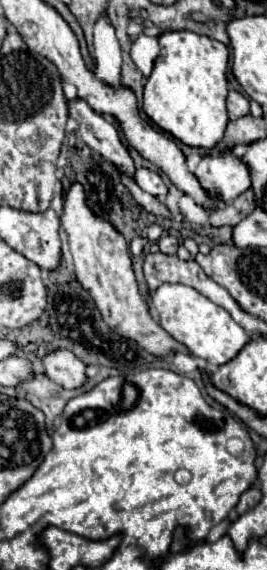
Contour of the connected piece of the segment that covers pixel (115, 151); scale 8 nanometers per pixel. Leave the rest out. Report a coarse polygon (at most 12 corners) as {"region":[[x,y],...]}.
{"region":[[85,100],[69,102],[79,138],[125,174],[137,168],[119,130]]}

